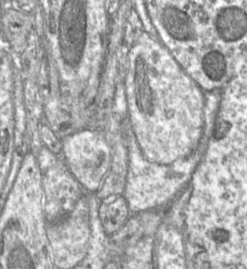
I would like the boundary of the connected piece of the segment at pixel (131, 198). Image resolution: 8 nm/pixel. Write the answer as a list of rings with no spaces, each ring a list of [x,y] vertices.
[[[128,115],[121,120],[121,131],[126,139],[128,151],[128,174],[123,197],[132,214],[161,209],[170,203],[190,182],[192,174],[202,159],[204,152],[204,135],[195,151],[189,156],[168,165],[161,165],[148,160],[132,130]]]

